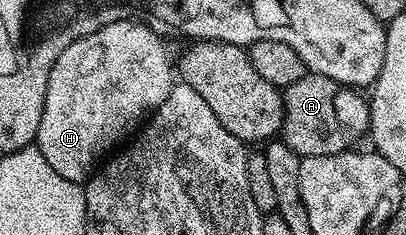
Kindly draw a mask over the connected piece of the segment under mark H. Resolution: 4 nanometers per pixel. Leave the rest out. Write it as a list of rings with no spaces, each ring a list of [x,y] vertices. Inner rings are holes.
[[[130,19],[104,25],[99,31],[71,43],[71,47],[67,47],[67,51],[55,59],[55,67],[51,67],[47,83],[47,99],[37,141],[43,159],[47,159],[47,163],[51,163],[51,167],[63,175],[63,179],[84,182],[94,172],[95,159],[112,154],[118,146],[128,142],[146,124],[147,119],[157,112],[163,99],[167,99],[172,91],[175,84],[174,62],[173,65],[169,62],[169,53],[160,35],[148,29],[153,28],[148,24],[141,24],[145,23]]]

